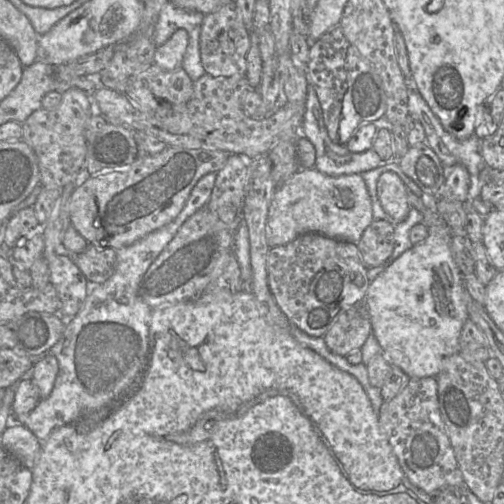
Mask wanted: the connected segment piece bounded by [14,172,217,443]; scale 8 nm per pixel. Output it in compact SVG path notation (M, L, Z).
M217 173L203 176L192 189L188 200L178 216L169 224L149 233L132 245L116 250L117 261L113 275L101 284L91 284L89 295L82 309L72 318L66 318L66 328L59 341L49 351L42 353L40 359L54 355L58 360L58 374L51 394L40 399L28 414L14 417L26 426L41 442L44 442L56 428L73 423L83 415L100 411L104 407L118 407L129 399L141 386L149 357L149 332L152 309L138 295L141 281L152 263L175 237L182 224L210 199Z

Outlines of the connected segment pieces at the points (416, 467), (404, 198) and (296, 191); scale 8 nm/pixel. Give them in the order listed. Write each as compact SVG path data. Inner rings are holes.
M435 377L410 378L393 399L383 401L379 423L403 472L414 486L427 494L444 487L458 487L464 492L463 475L440 412Z
M392 171L384 172L377 182L377 194L380 204L389 220L394 224L404 221L410 211L407 186Z
M316 168L300 169L274 193L267 219L267 243L270 249L284 246L305 233L357 243L373 220L371 198L360 174L328 176Z

